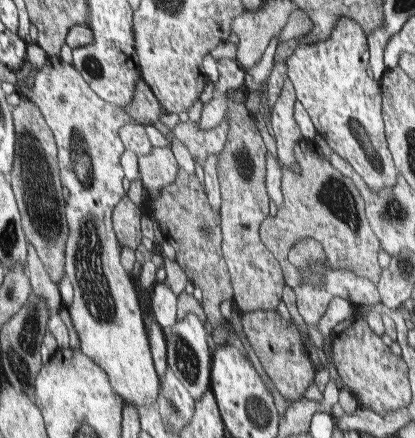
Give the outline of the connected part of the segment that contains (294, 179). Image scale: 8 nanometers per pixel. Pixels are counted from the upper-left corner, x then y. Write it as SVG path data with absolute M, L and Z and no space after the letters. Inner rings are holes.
M302 138L295 145L295 160L299 173L281 167L281 193L283 204L274 217L261 222L259 236L265 247L275 256L283 269L284 284L297 289L297 286L310 283L319 285L324 282L323 272L328 269L352 271L356 276L379 283L382 268L378 264L380 241L372 232L365 200L353 180L343 176L331 162L317 152L314 139ZM304 238L314 238L324 249L325 260L309 259L307 267L295 267L288 261L288 252Z

